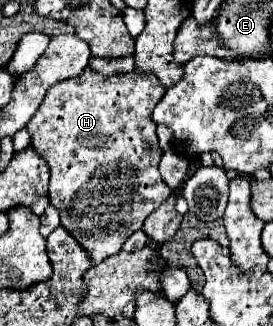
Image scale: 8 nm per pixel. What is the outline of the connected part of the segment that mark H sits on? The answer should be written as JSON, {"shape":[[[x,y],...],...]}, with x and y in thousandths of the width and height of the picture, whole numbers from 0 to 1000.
{"shape":[[[319,202],[297,233],[194,258],[99,380],[114,448],[172,491],[187,515],[187,632],[231,656],[223,693],[297,748],[297,761],[311,761],[319,785],[333,791],[333,816],[355,816],[370,798],[429,779],[451,742],[524,693],[531,669],[634,595],[582,534],[597,460],[582,454],[568,411],[575,380],[553,368],[553,344],[597,288],[604,264],[553,221],[531,227],[487,215],[377,239],[363,221]]]}

